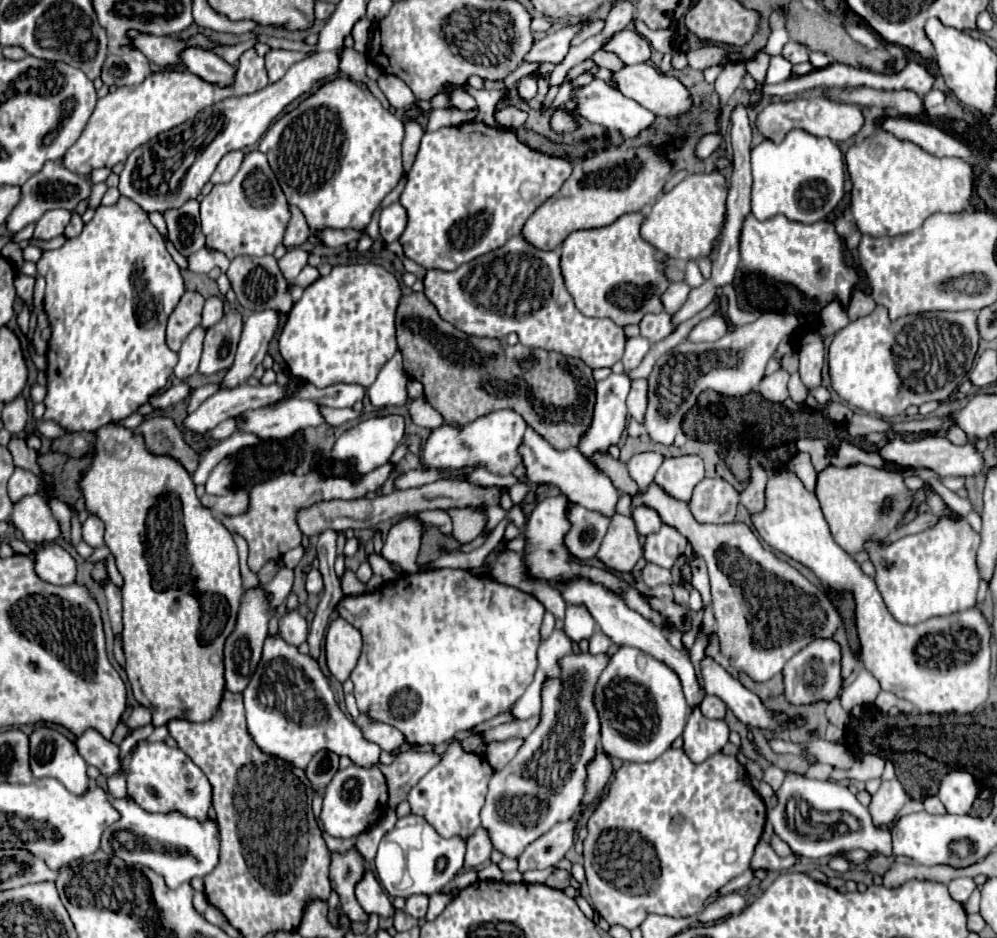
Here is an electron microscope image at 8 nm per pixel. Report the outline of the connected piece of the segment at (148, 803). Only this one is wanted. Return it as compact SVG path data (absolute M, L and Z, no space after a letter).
M136 742L126 772L126 790L128 798L132 798L140 808L146 808L146 812L182 812L186 818L208 820L212 804L212 786L208 778L180 748L172 748L166 742Z

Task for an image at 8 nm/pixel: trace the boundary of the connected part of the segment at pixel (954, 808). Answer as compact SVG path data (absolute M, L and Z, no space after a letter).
M964 770L948 772L938 788L938 798L948 814L968 814L976 796L978 786L974 778Z

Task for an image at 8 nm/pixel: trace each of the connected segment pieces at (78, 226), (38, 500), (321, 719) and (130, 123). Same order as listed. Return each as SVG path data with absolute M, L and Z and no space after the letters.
M72 212L70 224L66 226L66 232L64 232L64 236L66 236L66 238L74 238L74 236L78 236L78 234L82 232L82 226L84 226L82 218L80 218L76 212Z
M40 494L24 496L14 504L12 524L22 532L26 542L40 544L44 540L60 538L60 526Z
M268 636L264 642L262 660L248 684L248 688L242 692L244 696L244 708L246 708L246 726L248 732L258 744L262 752L274 758L282 758L296 768L306 768L306 764L312 760L312 756L320 750L332 750L338 756L350 756L350 760L358 766L374 766L380 758L380 746L374 742L364 740L360 728L348 720L342 710L338 708L334 694L328 686L326 676L322 674L316 660L312 660L306 654L300 654L296 646L286 644L280 636Z
M254 48L246 50L240 56L236 84L228 88L212 86L186 70L154 72L138 86L122 86L114 94L110 92L104 98L100 98L82 134L66 150L62 164L64 168L82 176L90 174L96 168L114 168L118 162L124 162L134 148L146 144L146 140L152 140L160 132L166 132L194 118L202 108L212 106L228 96L244 96L258 92L260 88L266 86L268 86L268 76L264 70L264 58L260 58Z

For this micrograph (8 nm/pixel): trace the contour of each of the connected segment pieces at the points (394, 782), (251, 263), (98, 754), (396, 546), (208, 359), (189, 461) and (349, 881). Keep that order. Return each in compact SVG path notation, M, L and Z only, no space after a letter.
M434 750L430 752L402 752L394 758L392 764L382 764L378 762L377 766L386 776L388 782L388 792L390 800L388 806L396 808L402 800L406 800L408 790L430 770L442 754L436 754Z
M238 256L230 262L230 268L226 272L232 290L236 292L238 302L252 312L258 310L280 310L282 314L288 314L292 308L292 300L290 300L290 292L286 292L286 278L282 276L282 272L278 270L278 262L274 256L262 256L262 258L248 258L248 256Z
M88 728L82 736L78 736L74 740L74 746L86 760L86 764L96 766L102 774L112 776L114 772L120 770L118 746L106 740L102 734L98 734L94 728Z
M406 518L396 526L392 526L380 556L386 558L390 564L400 566L404 574L418 572L420 568L416 564L416 558L420 550L420 538L422 538L422 524L414 518Z
M238 310L226 312L218 324L208 328L198 368L200 374L214 374L228 370L234 364L240 334L242 334L242 318Z
M148 416L144 424L140 424L134 432L144 434L146 446L154 454L166 454L176 458L190 474L196 472L202 454L194 450L190 442L182 438L180 428L166 416Z
M352 846L348 852L330 852L330 886L340 896L340 912L346 912L352 922L368 920L368 914L360 908L354 890L366 872L364 856Z

